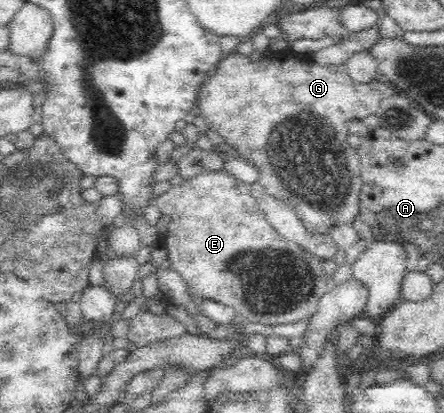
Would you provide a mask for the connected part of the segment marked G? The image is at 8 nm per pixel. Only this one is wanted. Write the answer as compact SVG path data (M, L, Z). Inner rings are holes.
M234 50L224 54L203 81L195 112L203 117L209 126L209 133L220 135L221 141L257 167L258 181L269 194L293 207L307 228L327 234L329 227L339 223L352 225L359 216L359 194L362 188L360 159L357 150L347 143L349 121L375 115L381 101L397 94L391 85L381 83L381 79L363 84L354 81L342 64L320 65L313 54L297 57L271 55L253 61L249 56Z

